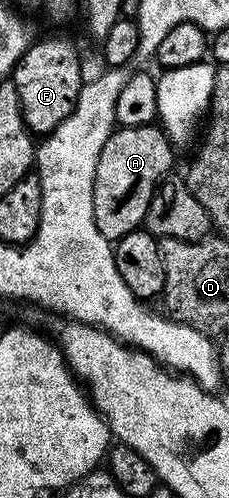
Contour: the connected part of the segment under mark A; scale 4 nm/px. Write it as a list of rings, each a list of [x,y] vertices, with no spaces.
[[[158,125],[124,126],[112,130],[109,140],[105,140],[105,148],[101,148],[101,156],[97,156],[97,176],[93,180],[93,220],[97,220],[97,232],[101,232],[101,236],[118,240],[130,230],[143,226],[143,218],[160,182],[170,175],[167,173],[171,170],[174,152],[171,139]]]

